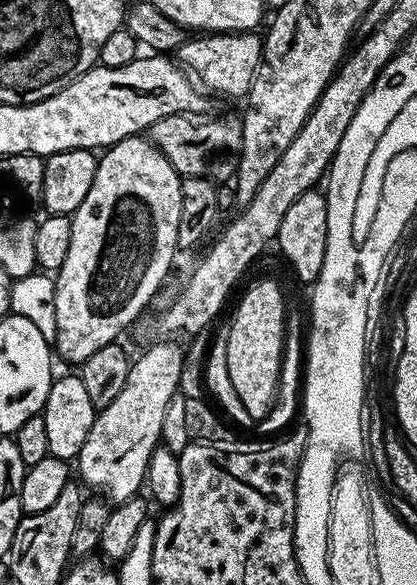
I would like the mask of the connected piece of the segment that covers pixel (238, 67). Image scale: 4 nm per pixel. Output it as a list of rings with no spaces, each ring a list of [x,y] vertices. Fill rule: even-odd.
[[[257,32],[208,33],[190,35],[176,51],[176,61],[191,78],[196,79],[207,94],[219,93],[222,97],[245,98],[249,94],[254,77],[258,74],[262,58],[263,38]]]

